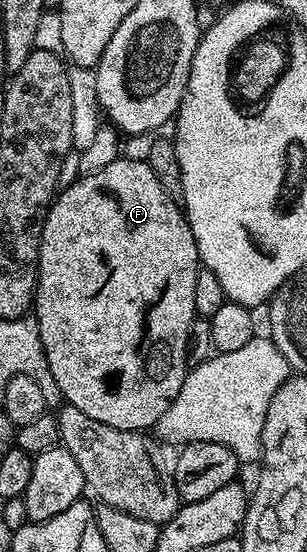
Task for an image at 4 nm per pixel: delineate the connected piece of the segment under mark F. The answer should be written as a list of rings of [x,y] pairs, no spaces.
[[[120,156],[115,162],[108,164],[108,168],[100,168],[91,174],[82,174],[79,179],[79,182],[72,183],[67,190],[65,187],[65,189],[55,197],[49,212],[46,213],[46,219],[42,225],[40,244],[38,245],[38,287],[34,289],[32,316],[38,322],[38,327],[40,328],[40,340],[44,344],[44,356],[48,360],[48,368],[52,368],[52,376],[56,380],[58,391],[62,394],[63,399],[65,399],[69,405],[79,409],[84,415],[91,417],[92,420],[99,421],[102,424],[111,425],[112,428],[146,432],[149,431],[149,426],[150,429],[157,427],[160,416],[164,416],[164,412],[172,404],[172,400],[176,400],[176,396],[180,392],[180,384],[184,384],[184,380],[186,379],[186,371],[188,369],[186,349],[190,343],[190,329],[192,328],[192,324],[196,317],[194,313],[194,309],[196,308],[196,276],[200,269],[196,240],[192,236],[192,228],[186,222],[186,215],[183,207],[179,205],[179,203],[172,201],[168,196],[168,192],[164,192],[164,188],[160,188],[160,180],[156,180],[156,176],[152,176],[152,168],[148,163],[137,162],[131,158]]]

